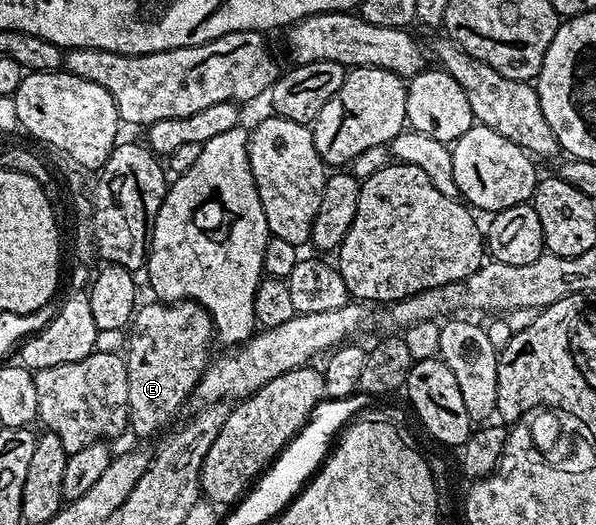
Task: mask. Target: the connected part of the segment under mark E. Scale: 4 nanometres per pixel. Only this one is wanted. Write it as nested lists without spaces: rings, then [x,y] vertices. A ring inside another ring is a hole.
[[[172,301],[170,303],[154,303],[155,305],[140,304],[136,308],[135,315],[131,319],[129,332],[125,337],[125,360],[127,363],[127,378],[129,379],[129,407],[127,408],[127,419],[129,422],[130,432],[136,433],[139,437],[151,437],[158,429],[163,429],[170,423],[175,412],[186,401],[187,396],[192,396],[199,384],[200,378],[203,377],[203,372],[208,367],[209,356],[207,357],[207,348],[210,347],[211,341],[213,345],[213,326],[211,324],[211,316],[196,303],[196,301]]]

